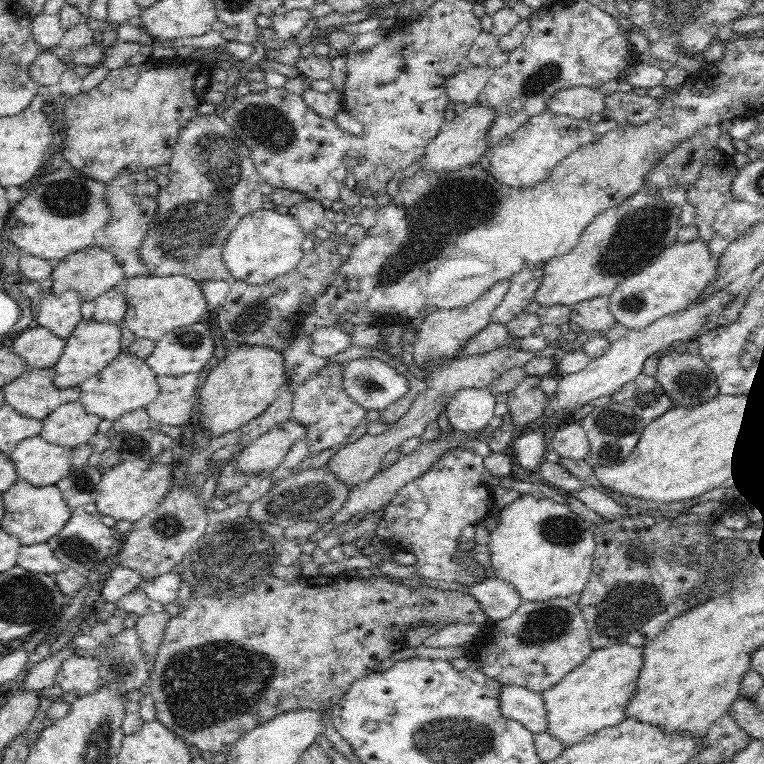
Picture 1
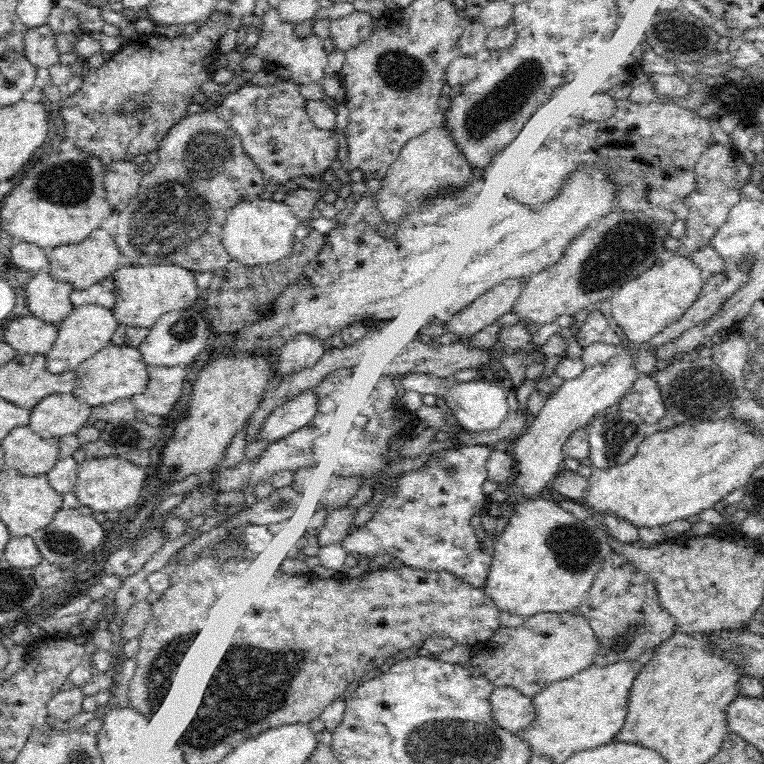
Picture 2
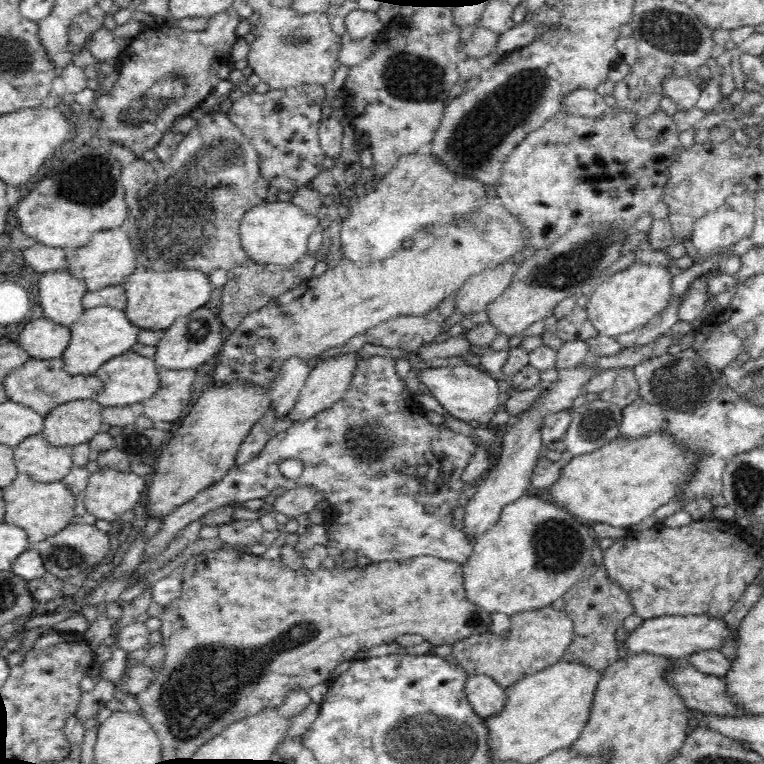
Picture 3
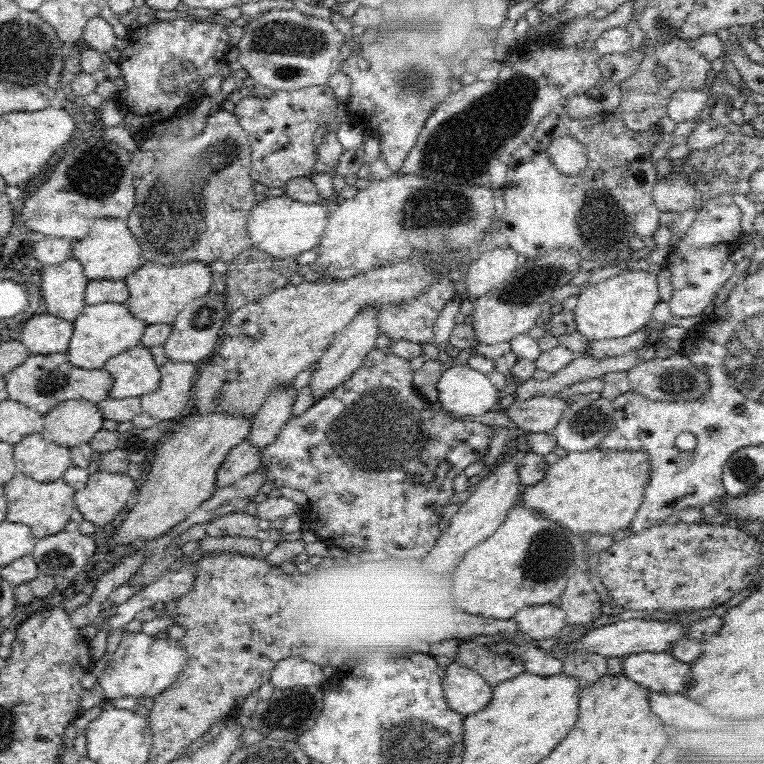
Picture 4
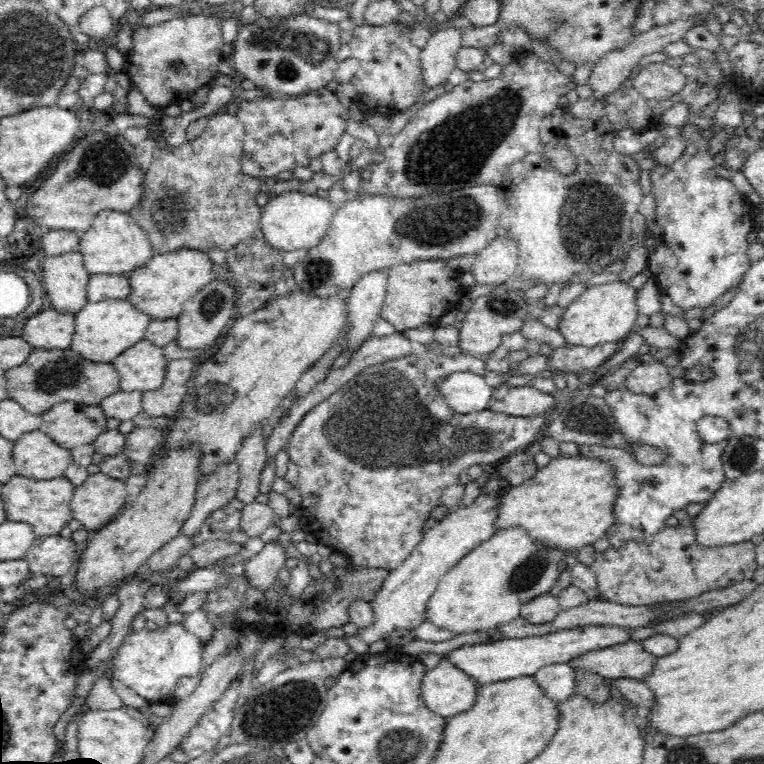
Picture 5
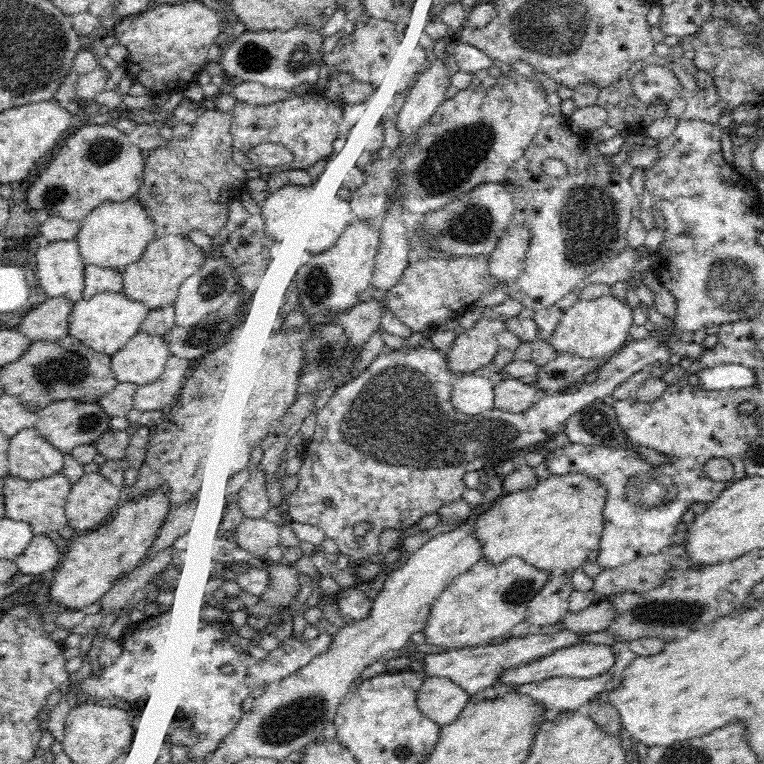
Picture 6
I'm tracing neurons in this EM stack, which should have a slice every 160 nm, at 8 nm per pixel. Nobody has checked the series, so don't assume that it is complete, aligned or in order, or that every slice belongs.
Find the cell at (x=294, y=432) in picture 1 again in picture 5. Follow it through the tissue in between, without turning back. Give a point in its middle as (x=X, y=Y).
(x=365, y=300)

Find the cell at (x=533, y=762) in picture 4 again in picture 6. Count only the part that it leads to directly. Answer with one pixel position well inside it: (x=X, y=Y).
(x=475, y=758)

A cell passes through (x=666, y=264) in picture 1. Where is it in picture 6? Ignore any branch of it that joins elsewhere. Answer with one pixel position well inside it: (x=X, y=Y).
(x=597, y=329)

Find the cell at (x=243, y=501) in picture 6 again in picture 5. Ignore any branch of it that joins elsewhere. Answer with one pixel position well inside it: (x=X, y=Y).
(x=253, y=456)

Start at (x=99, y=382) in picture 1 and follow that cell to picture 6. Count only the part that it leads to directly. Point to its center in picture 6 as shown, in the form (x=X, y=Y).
(x=142, y=361)

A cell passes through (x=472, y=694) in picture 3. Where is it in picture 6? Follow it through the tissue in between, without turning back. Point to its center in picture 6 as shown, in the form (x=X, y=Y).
(x=442, y=701)

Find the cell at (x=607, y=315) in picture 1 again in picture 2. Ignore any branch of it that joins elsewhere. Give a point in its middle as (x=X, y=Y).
(x=595, y=330)

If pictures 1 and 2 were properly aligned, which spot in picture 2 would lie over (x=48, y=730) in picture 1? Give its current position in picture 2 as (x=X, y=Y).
(x=38, y=723)

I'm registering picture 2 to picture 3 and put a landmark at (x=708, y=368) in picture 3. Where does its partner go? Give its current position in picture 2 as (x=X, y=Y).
(x=720, y=376)

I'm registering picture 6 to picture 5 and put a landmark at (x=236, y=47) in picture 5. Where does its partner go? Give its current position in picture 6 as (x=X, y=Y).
(x=230, y=45)

